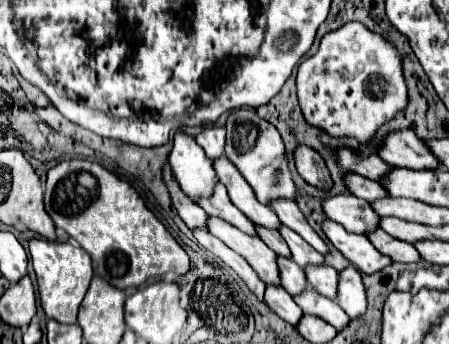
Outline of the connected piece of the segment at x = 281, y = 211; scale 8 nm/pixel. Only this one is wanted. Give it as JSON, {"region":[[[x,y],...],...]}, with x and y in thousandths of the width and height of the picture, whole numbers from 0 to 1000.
{"region":[[[608,581],[604,605],[608,605],[608,616],[621,628],[621,640],[626,640],[639,663],[657,669],[657,674],[661,674],[670,692],[679,692],[679,703],[688,703],[706,733],[715,733],[719,744],[733,738],[728,698],[719,698],[719,692],[684,651],[675,616],[666,610],[666,599],[661,599],[657,587],[648,587],[648,581]]]}

